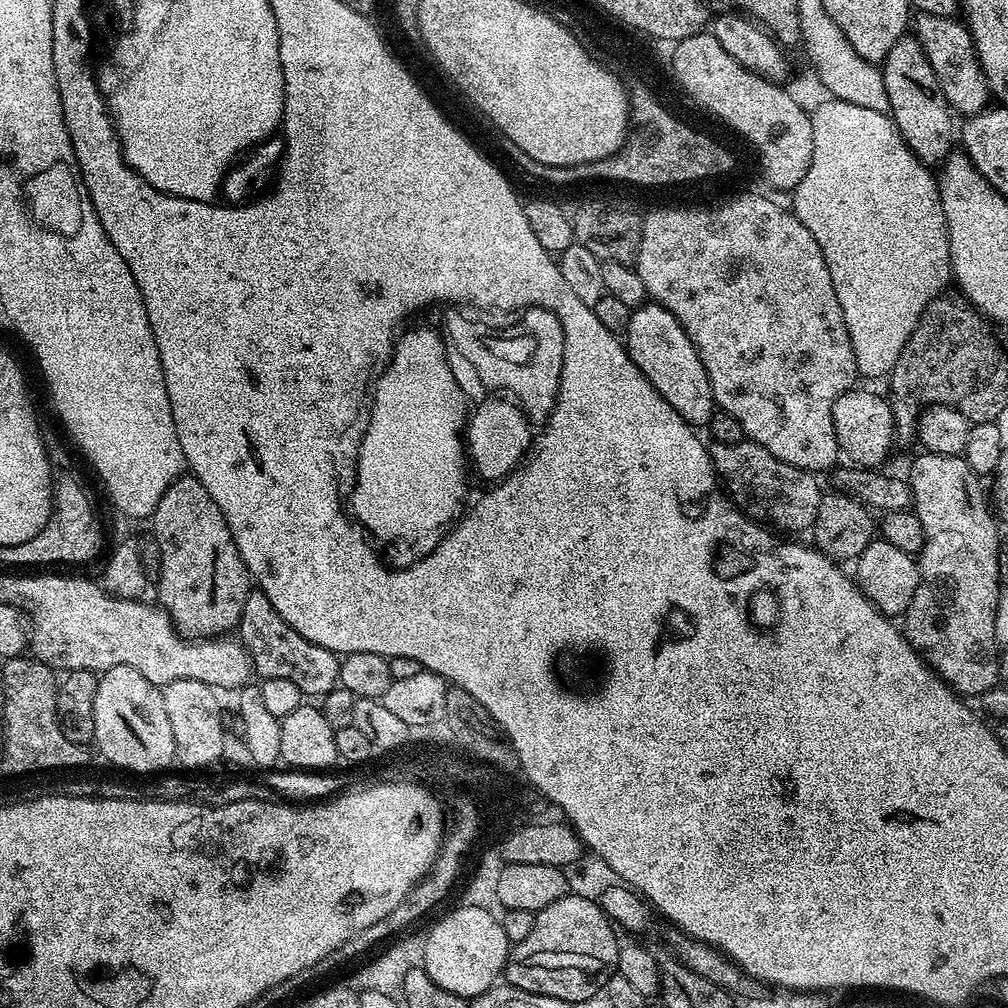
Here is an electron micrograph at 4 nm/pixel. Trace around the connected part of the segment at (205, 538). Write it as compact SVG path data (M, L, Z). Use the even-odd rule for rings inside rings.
M185 474L168 487L166 494L162 494L158 506L152 512L150 523L156 531L154 542L160 548L159 607L189 638L220 638L231 633L228 631L231 628L233 631L242 618L242 606L246 606L250 591L250 577L248 567L242 562L238 546L230 534L230 526L226 526L226 518L222 518L222 510L218 510L218 502L210 498L206 486L202 486L196 476Z

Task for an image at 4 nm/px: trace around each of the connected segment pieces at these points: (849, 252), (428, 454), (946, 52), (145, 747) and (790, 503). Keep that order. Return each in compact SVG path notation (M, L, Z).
M831 98L811 109L810 166L791 193L791 211L814 234L842 306L861 377L887 377L924 308L952 280L938 180L904 145L888 112Z
M412 328L404 337L402 336L395 341L392 349L392 359L388 361L387 368L374 381L376 393L372 396L372 417L369 418L368 429L365 430L364 437L360 440L360 453L356 456L356 485L352 488L352 508L350 507L350 512L355 523L359 524L369 537L375 538L377 536L380 540L412 540L415 536L424 538L428 532L436 531L438 526L444 527L445 521L451 519L452 515L458 512L460 496L462 495L462 478L456 468L456 452L452 452L452 436L446 436L444 424L440 422L442 412L446 412L446 404L444 404L444 398L442 398L444 382L456 381L450 370L450 362L446 358L441 333L437 329L435 332L432 328Z
M922 12L915 17L914 35L924 48L924 54L938 78L948 107L952 109L953 113L960 115L961 112L961 117L967 118L975 116L977 112L985 111L989 107L990 93L988 82L984 79L983 72L980 71L980 63L976 61L972 36L969 35L967 27L961 21L959 24L958 21L959 19L950 16Z
M114 666L109 672L105 672L99 677L99 682L98 694L94 698L94 734L96 735L94 747L96 747L114 767L125 768L128 772L156 772L155 774L160 774L165 770L171 769L168 767L173 767L176 759L174 730L170 730L170 717L166 715L166 702L162 702L161 689L157 687L157 685L151 684L146 678L142 678L142 674L138 674L138 670L134 670L130 666Z
M747 438L737 444L713 443L710 455L719 483L744 515L777 533L807 533L811 529L812 523L818 518L822 495L820 484L816 481L819 479L813 473L790 466L790 462L782 462L782 458L774 458L770 450Z

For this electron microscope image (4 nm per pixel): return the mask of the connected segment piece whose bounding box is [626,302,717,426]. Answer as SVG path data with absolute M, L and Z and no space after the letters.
M645 302L639 308L632 309L632 317L626 333L628 357L642 370L642 374L658 390L678 414L688 424L707 426L713 412L717 411L716 399L710 390L710 378L706 374L706 366L702 366L702 358L698 358L698 350L694 342L682 330L678 318L670 314L661 304Z

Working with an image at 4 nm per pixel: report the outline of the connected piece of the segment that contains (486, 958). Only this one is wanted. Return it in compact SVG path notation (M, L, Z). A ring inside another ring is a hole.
M460 906L453 907L449 916L433 923L427 930L432 933L432 944L425 946L423 969L442 986L442 990L450 990L450 994L458 994L465 998L481 996L488 988L493 987L501 979L504 965L508 963L510 945L506 934L502 930L499 919L488 920L488 908L481 912L464 912Z

